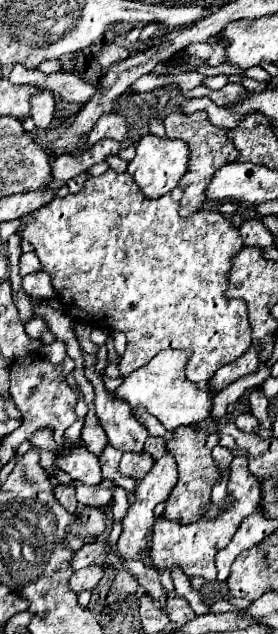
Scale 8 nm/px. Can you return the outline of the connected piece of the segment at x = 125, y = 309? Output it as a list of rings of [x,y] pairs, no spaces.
[[[110,168],[96,178],[88,178],[78,194],[68,194],[64,198],[56,196],[48,206],[38,208],[34,212],[34,222],[24,228],[22,238],[34,246],[42,270],[52,278],[56,298],[70,318],[106,332],[126,334],[126,352],[120,358],[122,376],[144,366],[144,362],[160,350],[176,348],[190,352],[184,368],[186,378],[194,384],[204,384],[220,366],[234,362],[248,350],[250,328],[246,306],[242,300],[224,296],[230,258],[232,252],[242,248],[242,238],[220,212],[198,210],[182,218],[178,214],[178,202],[174,202],[170,194],[148,200],[140,188],[136,188],[132,176]]]

